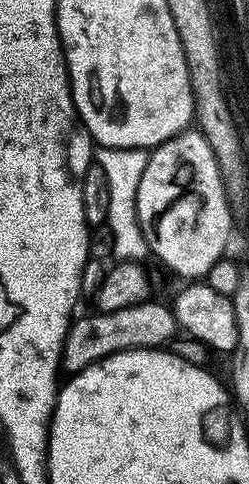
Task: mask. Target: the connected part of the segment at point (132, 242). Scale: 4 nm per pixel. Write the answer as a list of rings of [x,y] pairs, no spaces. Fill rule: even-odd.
[[[102,148],[95,152],[95,162],[103,166],[103,174],[107,174],[107,191],[111,194],[111,202],[107,202],[107,218],[105,224],[114,235],[113,256],[121,262],[137,262],[150,255],[149,244],[139,222],[137,199],[139,198],[139,181],[143,178],[143,170],[147,170],[149,152],[143,148]]]

